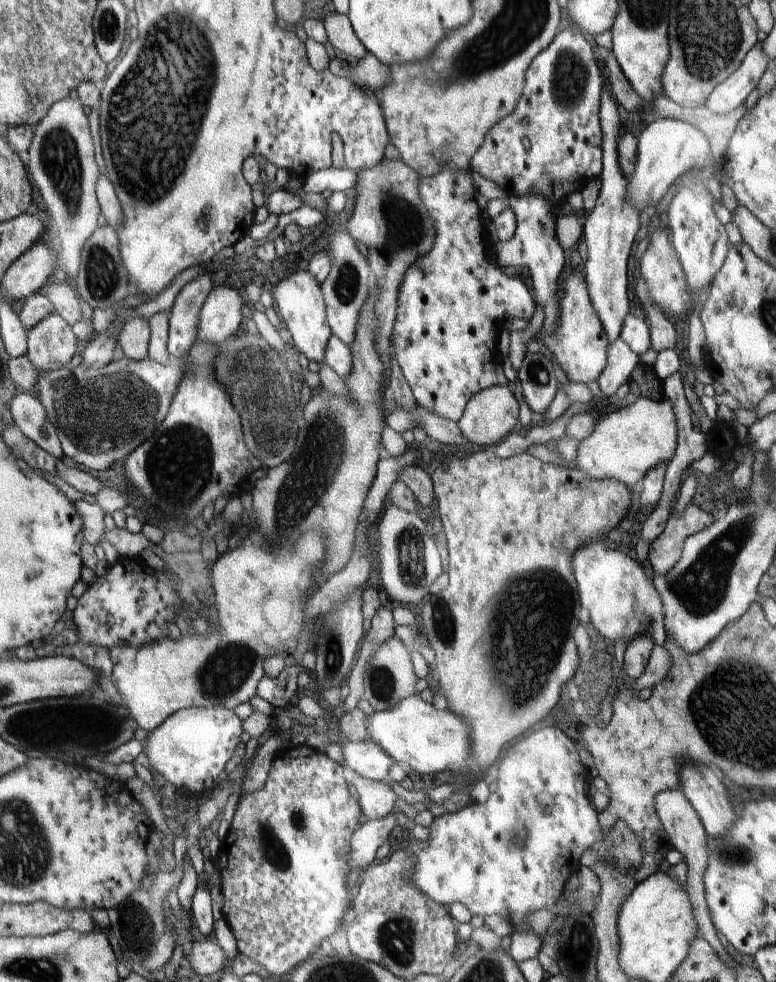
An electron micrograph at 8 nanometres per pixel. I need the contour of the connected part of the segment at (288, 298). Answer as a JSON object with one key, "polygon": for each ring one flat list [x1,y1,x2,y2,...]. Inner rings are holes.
{"polygon":[[319,251,312,256,308,271,292,272,286,278,274,285,273,300,280,311,281,320,293,338,295,350,298,350,314,361,317,367,324,363,325,348,332,336,325,311,325,302,321,291,321,284,326,280,331,269,331,256,327,251]]}

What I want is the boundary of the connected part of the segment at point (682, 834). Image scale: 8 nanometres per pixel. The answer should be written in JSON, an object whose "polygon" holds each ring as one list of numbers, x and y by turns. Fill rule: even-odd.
{"polygon":[[674,789,669,791,662,791,655,797,655,809,658,816,662,821,664,830,670,837,672,846,677,851,680,851,683,859,687,862,687,891,689,892,689,899,693,910,694,920,697,922,699,936,702,939,706,939,710,946,730,964,736,963,730,955,728,955,726,949,720,944,720,940,716,935,716,927,713,925,710,911,705,899,705,888,703,885,704,873,708,866,708,847,707,840,709,836,703,827,702,821,698,816,698,813,694,810,694,807,690,804,690,801,686,798,686,795,680,789]]}

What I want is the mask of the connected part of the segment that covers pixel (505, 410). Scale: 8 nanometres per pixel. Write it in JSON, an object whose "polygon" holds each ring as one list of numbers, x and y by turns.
{"polygon":[[508,384,494,385,470,397,457,425,466,440,469,440,470,447,490,448,512,433,514,426,519,422,518,411,518,402]]}

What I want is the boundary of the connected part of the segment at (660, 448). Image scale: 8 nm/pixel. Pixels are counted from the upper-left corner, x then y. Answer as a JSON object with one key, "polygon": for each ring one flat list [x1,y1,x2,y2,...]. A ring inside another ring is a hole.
{"polygon":[[664,395,659,401,649,398,639,398,636,402,620,410,612,412,604,420,596,423,594,432,580,441,575,463,580,469,593,479,616,479,629,488,639,487,645,474,658,465,664,465,672,460,677,447,677,420,671,400]]}

